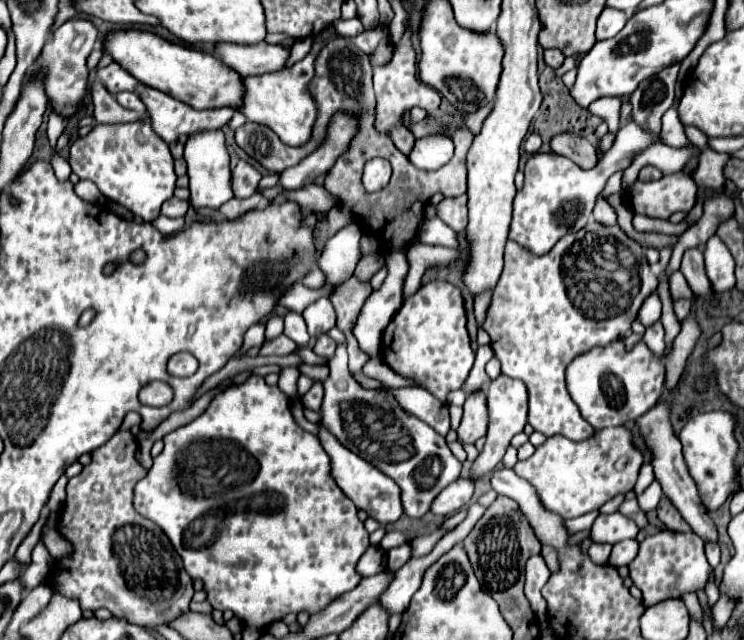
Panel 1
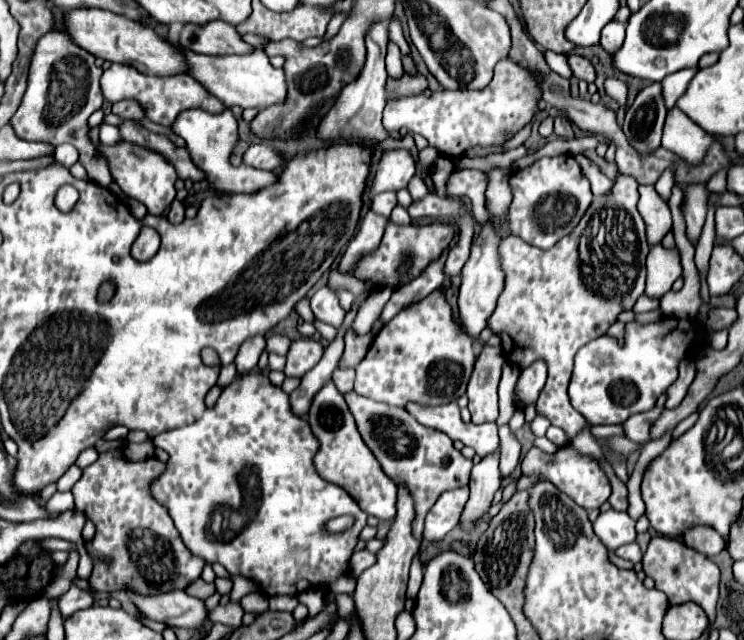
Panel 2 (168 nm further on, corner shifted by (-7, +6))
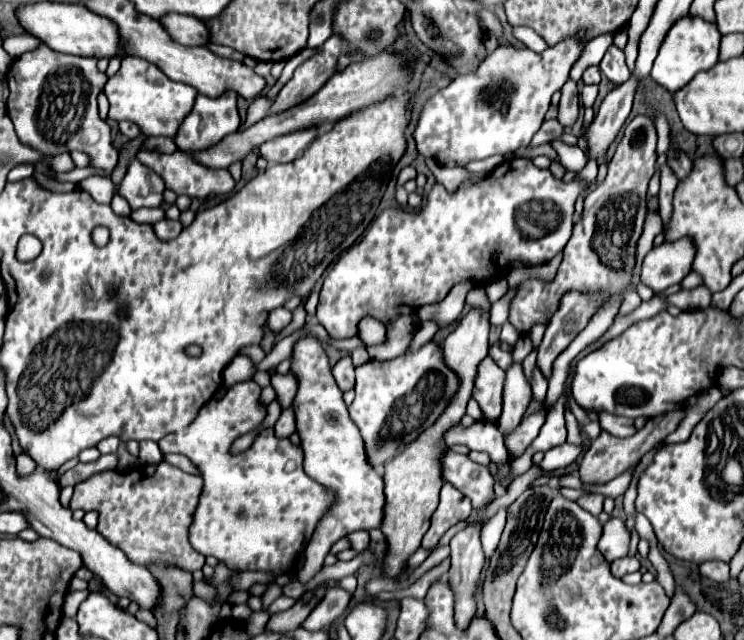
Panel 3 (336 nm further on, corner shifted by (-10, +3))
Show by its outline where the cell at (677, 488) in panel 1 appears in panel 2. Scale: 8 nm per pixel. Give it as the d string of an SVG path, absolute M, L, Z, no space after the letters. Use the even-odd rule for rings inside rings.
M652 408L644 414L634 414L628 420L622 422L624 428L624 436L638 442L638 444L646 444L648 436L650 436L650 424L660 416L662 408Z

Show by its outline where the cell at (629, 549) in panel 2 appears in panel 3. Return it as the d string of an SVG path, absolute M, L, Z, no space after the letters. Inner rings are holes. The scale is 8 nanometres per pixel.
M621 557L621 559L615 559L611 563L611 571L617 575L617 577L623 577L625 573L633 573L633 571L639 571L641 569L641 563L637 557Z

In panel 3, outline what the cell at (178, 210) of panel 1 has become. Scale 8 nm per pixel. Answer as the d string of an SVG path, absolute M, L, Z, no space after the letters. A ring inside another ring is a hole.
M163 219L163 221L155 223L155 225L153 225L153 229L155 229L155 235L157 235L159 239L165 239L165 241L169 241L169 239L175 239L175 237L181 233L183 225L181 225L179 221Z

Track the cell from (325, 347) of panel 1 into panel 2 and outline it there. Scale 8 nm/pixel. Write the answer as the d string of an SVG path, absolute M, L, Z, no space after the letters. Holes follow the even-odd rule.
M296 340L290 346L290 352L286 356L284 376L286 378L302 378L306 372L310 372L322 358L324 346L316 340Z

